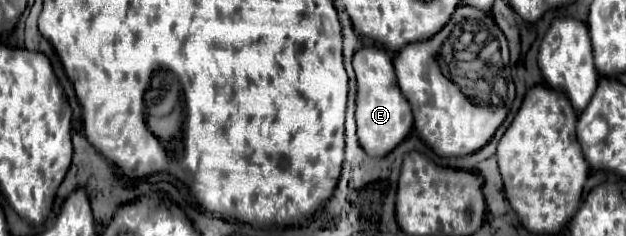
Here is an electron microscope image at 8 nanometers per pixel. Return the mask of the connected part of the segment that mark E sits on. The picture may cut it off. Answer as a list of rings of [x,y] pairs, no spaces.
[[[364,46],[354,54],[354,72],[358,80],[358,98],[356,98],[356,124],[358,140],[366,154],[374,158],[384,158],[392,152],[412,128],[412,110],[406,98],[402,98],[396,86],[396,74],[392,58],[386,50],[378,46]]]

